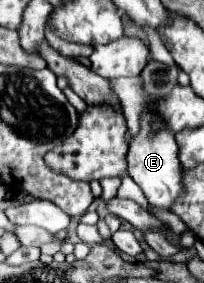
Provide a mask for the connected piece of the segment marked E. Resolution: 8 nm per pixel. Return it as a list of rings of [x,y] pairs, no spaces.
[[[148,132],[134,136],[128,150],[128,174],[142,188],[152,208],[170,212],[178,196],[184,192],[182,164],[178,160],[178,144],[172,132],[160,132],[160,136],[152,136],[152,140],[148,140]]]

